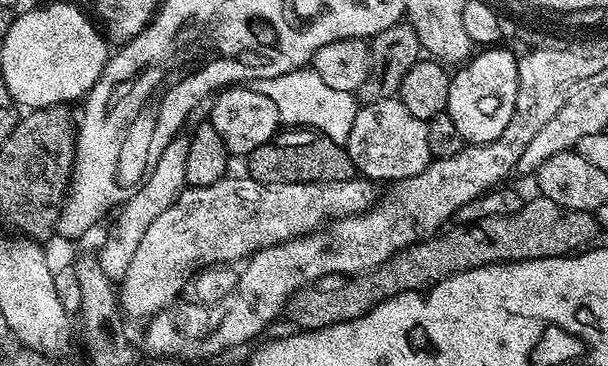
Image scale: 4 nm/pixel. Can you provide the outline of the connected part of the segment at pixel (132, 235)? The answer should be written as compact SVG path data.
M178 136L168 144L166 150L160 155L155 170L146 177L144 185L138 192L120 207L116 213L117 220L111 232L111 238L104 242L101 250L97 252L100 268L110 280L120 280L125 276L130 266L131 257L139 246L139 241L147 232L151 223L159 218L160 214L169 210L179 198L179 194L185 191L186 185L186 164L189 139L185 136Z

